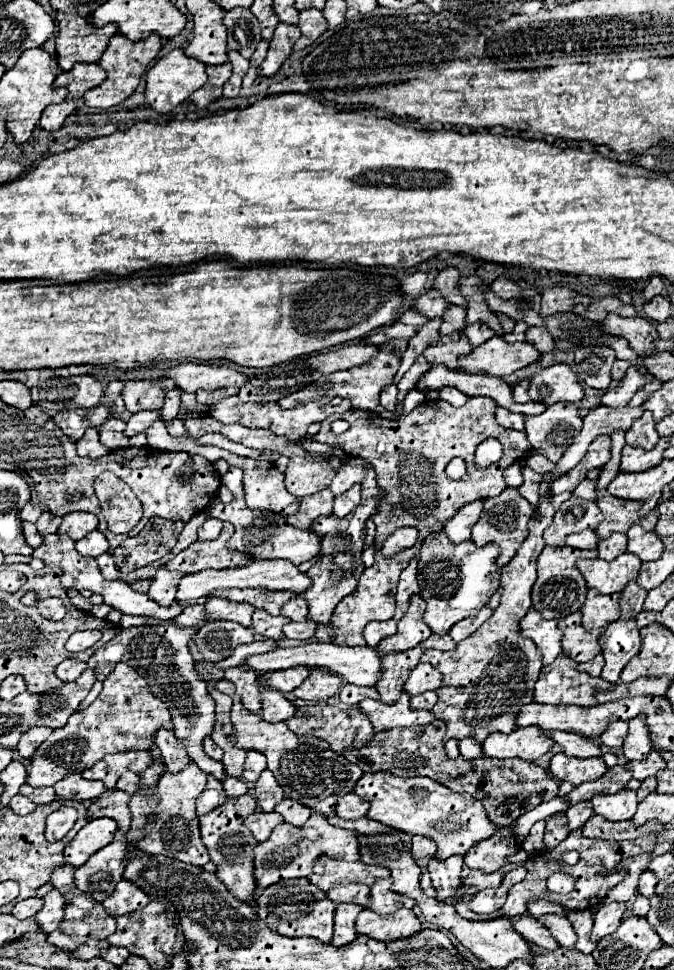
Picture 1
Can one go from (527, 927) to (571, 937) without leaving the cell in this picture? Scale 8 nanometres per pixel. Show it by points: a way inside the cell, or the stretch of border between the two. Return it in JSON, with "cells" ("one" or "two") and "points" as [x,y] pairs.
{"cells":"two","points":[[539,919],[549,929],[549,932],[551,932],[553,938],[555,938],[555,940],[559,943],[559,947]]}

